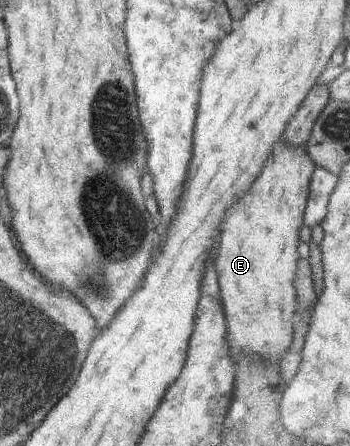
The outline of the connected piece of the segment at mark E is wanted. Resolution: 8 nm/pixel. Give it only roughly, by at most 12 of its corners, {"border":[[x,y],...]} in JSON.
{"border":[[315,84],[266,169],[225,211],[217,272],[229,343],[291,345]]}

